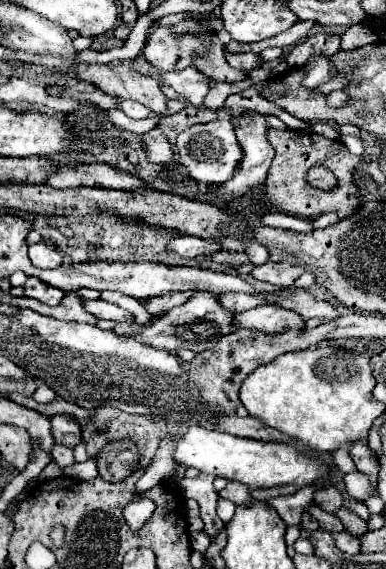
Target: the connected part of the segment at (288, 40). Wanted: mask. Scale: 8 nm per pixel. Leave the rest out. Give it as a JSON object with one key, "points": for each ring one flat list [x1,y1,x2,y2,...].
{"points":[[296,22,288,32,282,32,270,40,262,40,262,42,254,42,254,44,238,44,238,42,230,42,226,46,226,52,262,52,264,48,272,48,272,46,278,46,278,48,288,48,288,46,294,46,298,44,302,38,306,38,306,34,314,28,314,22]]}

